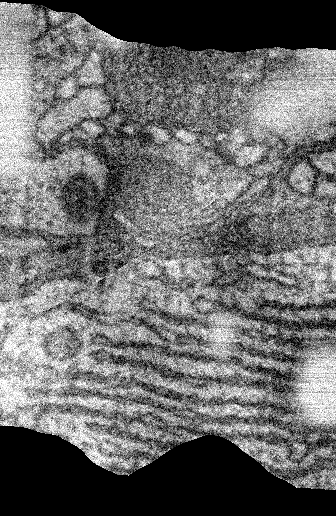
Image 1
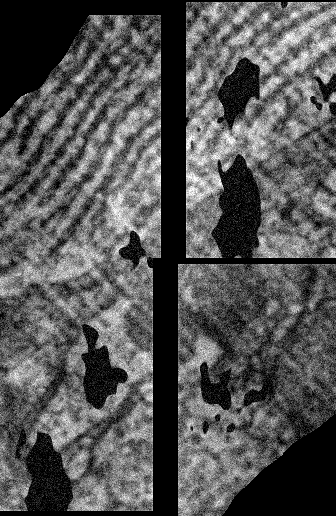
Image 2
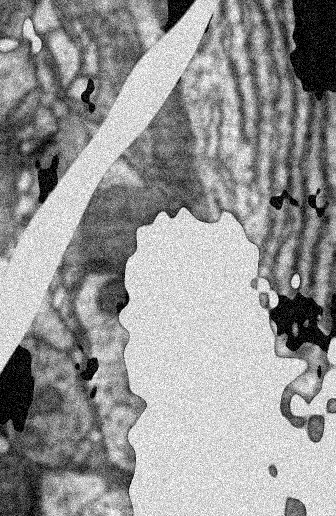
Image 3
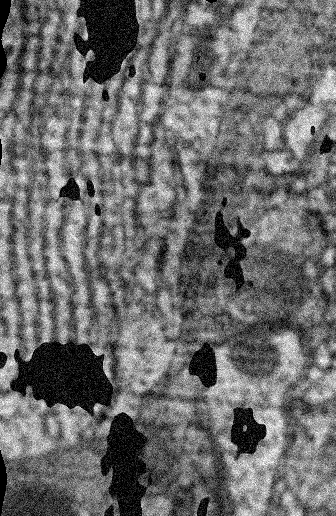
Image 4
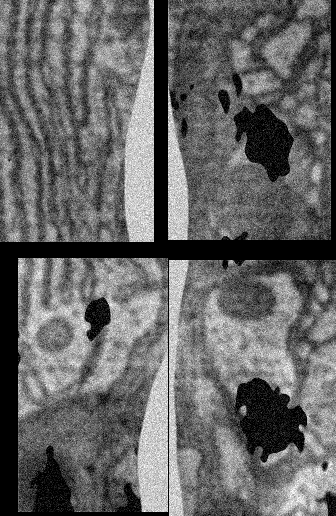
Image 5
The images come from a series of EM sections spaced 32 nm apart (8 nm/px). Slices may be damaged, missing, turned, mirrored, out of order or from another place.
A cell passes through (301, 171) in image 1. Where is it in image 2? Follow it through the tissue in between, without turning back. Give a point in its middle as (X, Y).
(324, 203)

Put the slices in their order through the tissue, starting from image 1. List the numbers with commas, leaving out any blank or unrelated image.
1, 3, 5, 4, 2

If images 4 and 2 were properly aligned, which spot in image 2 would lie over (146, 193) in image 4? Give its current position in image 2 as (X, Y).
(240, 124)

